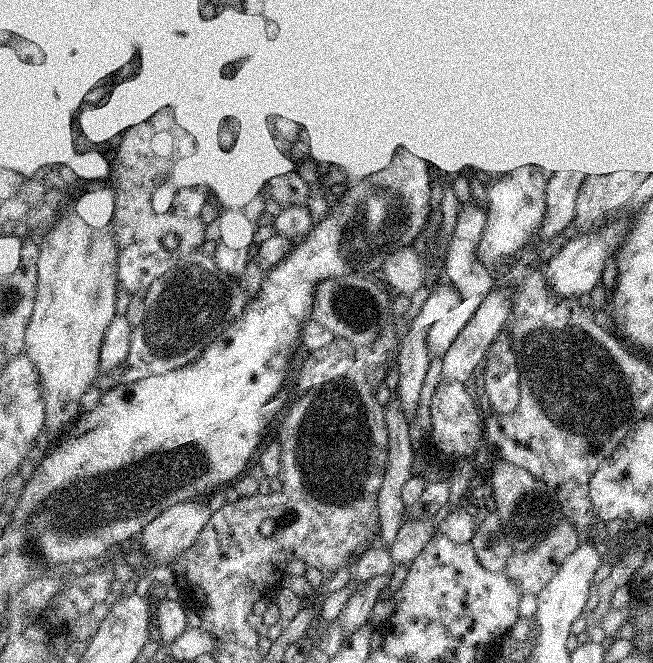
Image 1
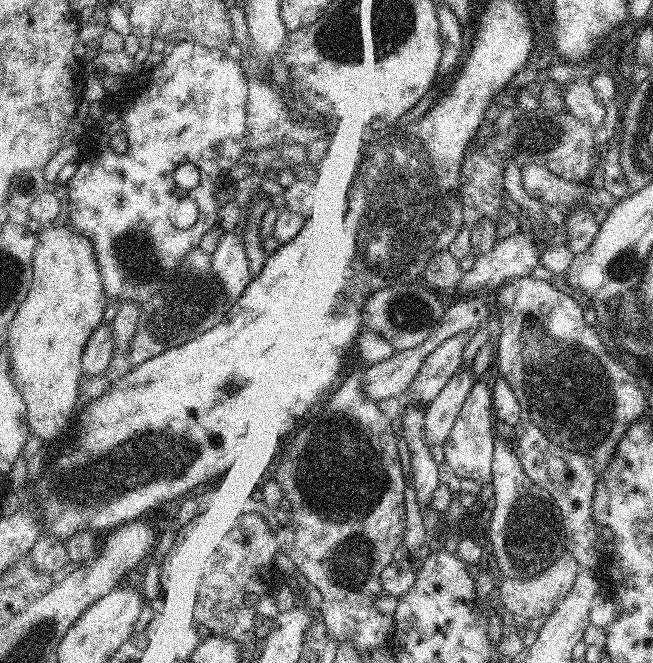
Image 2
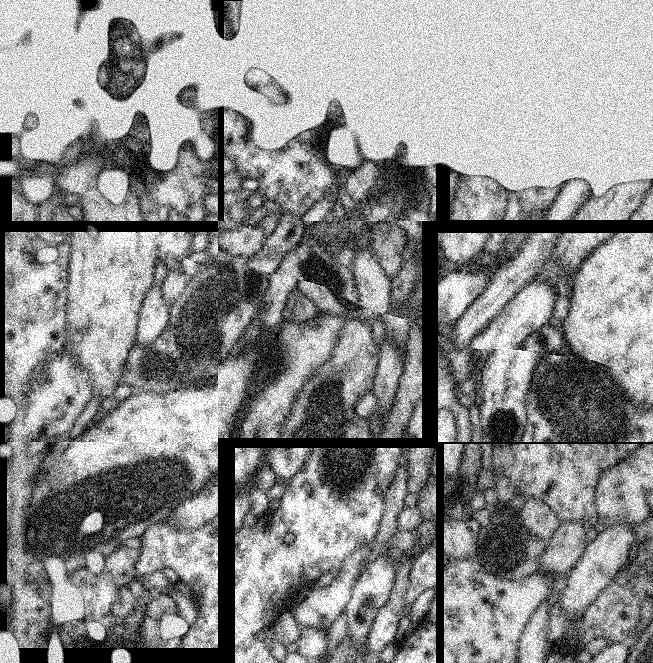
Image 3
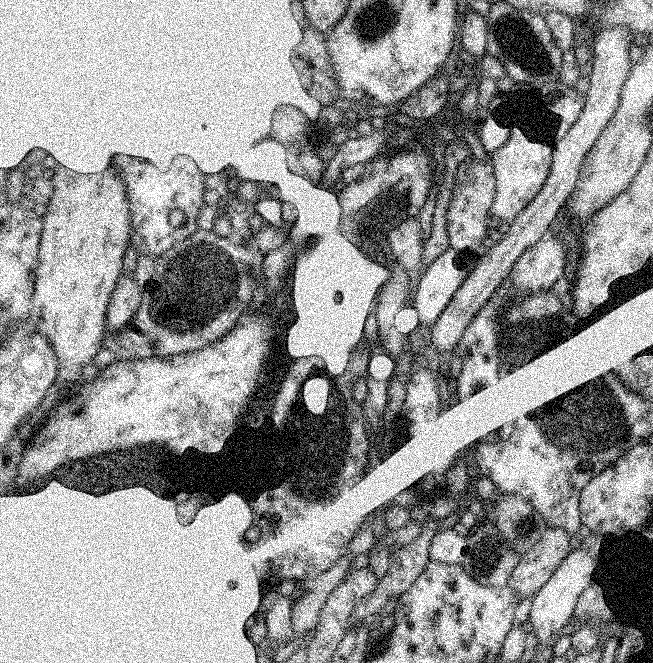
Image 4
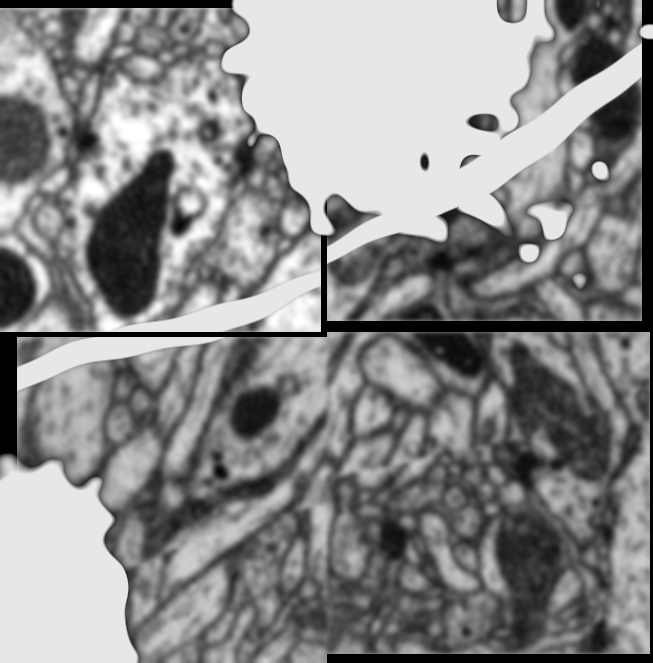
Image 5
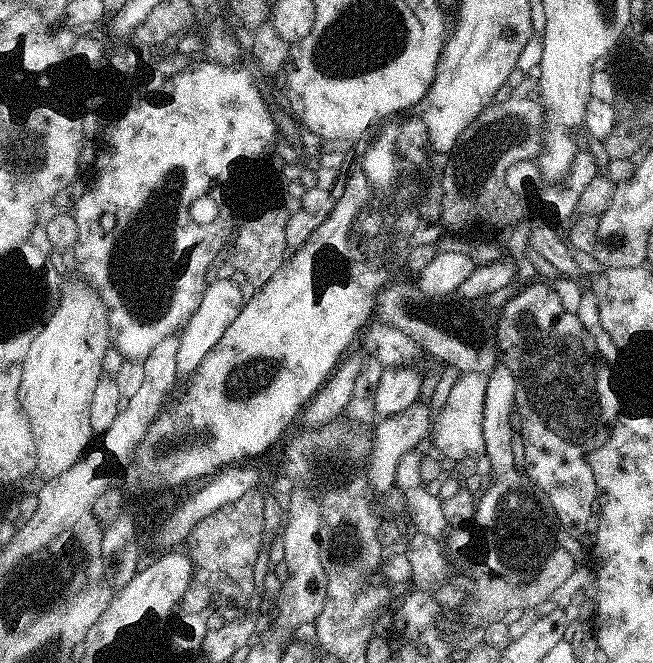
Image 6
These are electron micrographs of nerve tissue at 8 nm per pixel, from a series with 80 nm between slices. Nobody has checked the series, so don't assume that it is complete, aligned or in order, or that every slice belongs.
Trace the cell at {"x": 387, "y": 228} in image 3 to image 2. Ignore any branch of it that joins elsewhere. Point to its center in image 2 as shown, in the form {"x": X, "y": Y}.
{"x": 444, "y": 272}

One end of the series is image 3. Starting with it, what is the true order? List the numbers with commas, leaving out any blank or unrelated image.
3, 4, 1, 2, 6, 5

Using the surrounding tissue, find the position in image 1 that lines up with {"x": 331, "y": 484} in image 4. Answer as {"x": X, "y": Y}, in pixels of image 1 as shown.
{"x": 350, "y": 485}

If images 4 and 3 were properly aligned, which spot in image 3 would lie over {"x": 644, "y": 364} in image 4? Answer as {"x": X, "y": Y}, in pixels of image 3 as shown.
{"x": 625, "y": 352}

